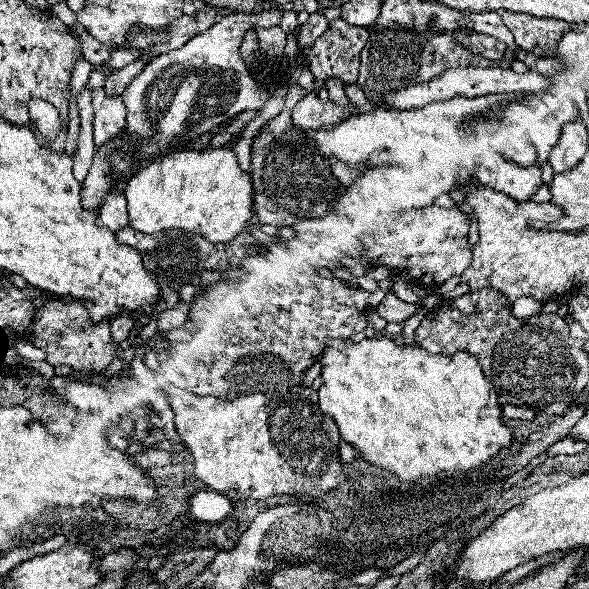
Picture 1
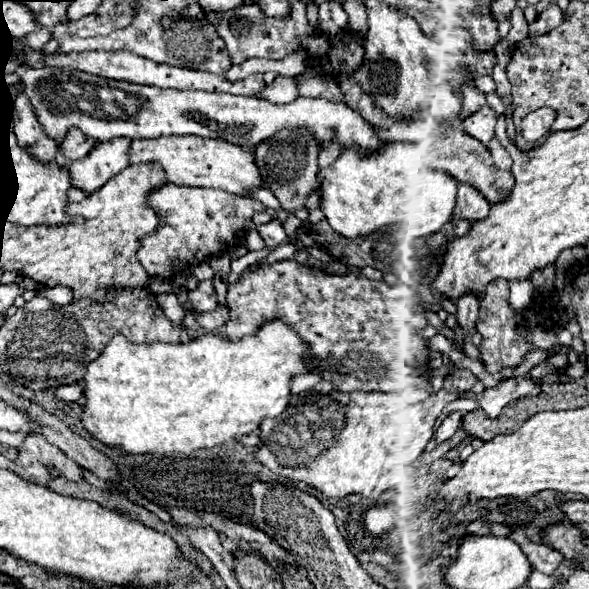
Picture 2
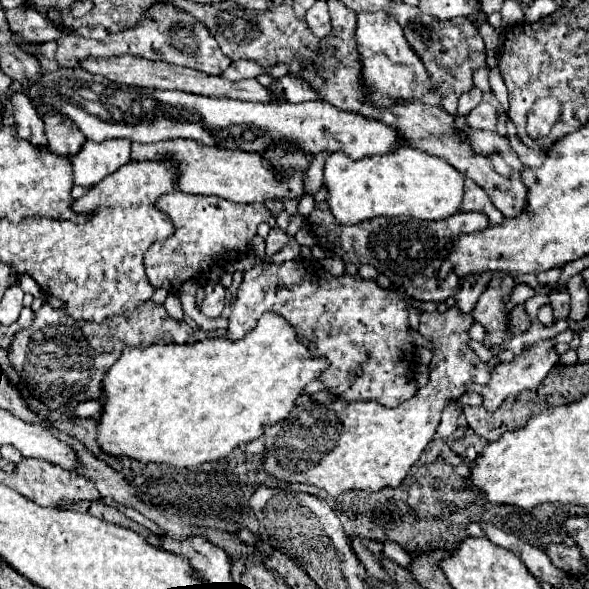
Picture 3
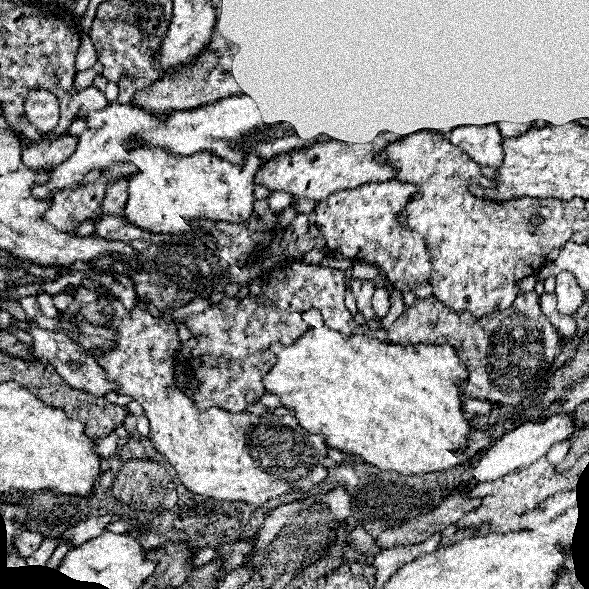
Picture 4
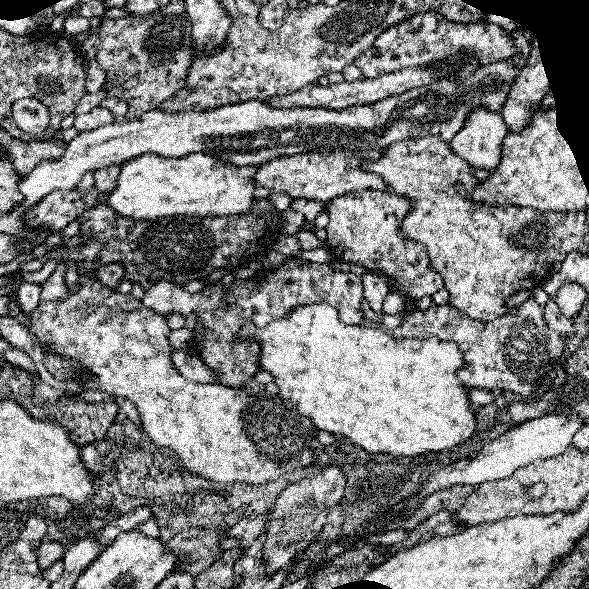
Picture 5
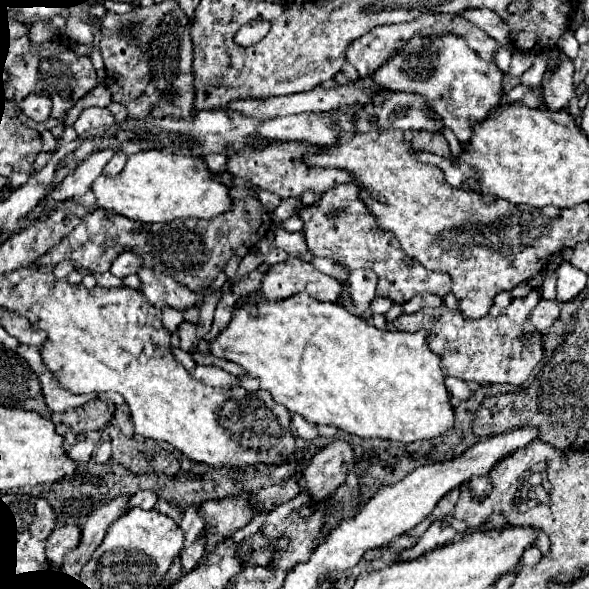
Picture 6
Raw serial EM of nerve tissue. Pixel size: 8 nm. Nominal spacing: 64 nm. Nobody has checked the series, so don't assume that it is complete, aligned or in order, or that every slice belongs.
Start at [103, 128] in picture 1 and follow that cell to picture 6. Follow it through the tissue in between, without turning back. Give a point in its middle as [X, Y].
[92, 118]

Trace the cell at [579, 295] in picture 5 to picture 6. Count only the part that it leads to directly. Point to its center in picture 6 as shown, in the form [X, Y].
[571, 283]

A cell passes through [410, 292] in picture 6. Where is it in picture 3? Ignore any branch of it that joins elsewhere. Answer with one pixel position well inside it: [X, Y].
[208, 232]

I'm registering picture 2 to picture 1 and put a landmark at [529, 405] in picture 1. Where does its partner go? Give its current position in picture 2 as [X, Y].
[46, 387]

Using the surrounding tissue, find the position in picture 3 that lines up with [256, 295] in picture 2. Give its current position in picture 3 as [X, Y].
[256, 300]

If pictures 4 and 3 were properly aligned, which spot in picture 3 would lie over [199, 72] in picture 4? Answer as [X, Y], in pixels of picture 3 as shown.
[374, 85]

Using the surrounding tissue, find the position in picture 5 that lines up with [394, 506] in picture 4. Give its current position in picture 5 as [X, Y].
[387, 495]

